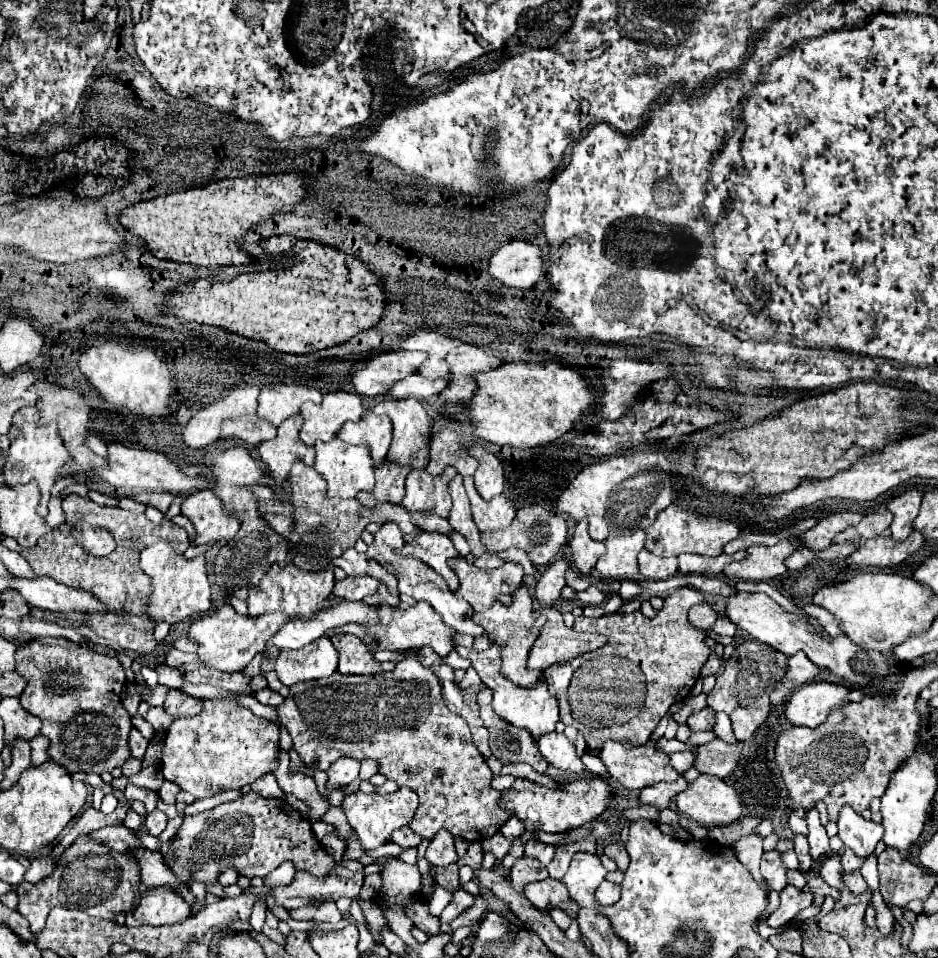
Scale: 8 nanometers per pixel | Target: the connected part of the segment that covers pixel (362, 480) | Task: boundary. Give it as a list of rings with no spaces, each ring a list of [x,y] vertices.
[[[334,436],[330,442],[316,442],[314,468],[328,482],[328,496],[354,498],[360,490],[370,492],[374,488],[374,464],[372,464],[372,456],[368,452],[368,446],[364,446],[364,444],[358,444],[358,446],[346,444],[338,436]]]

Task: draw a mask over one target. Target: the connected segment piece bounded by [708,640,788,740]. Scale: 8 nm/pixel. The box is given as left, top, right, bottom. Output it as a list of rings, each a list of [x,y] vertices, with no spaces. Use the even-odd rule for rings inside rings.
[[[746,640],[744,644],[736,646],[734,654],[724,662],[724,672],[718,674],[716,686],[708,694],[708,706],[716,712],[726,712],[732,720],[732,730],[738,740],[748,740],[760,724],[766,722],[770,714],[770,692],[776,690],[776,684],[784,678],[788,666],[788,656],[768,648],[766,644]]]

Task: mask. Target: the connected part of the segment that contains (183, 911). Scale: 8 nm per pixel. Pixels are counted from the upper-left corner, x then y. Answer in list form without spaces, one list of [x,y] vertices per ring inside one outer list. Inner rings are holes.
[[[148,886],[140,896],[134,918],[150,926],[178,924],[190,916],[188,902],[168,886]]]

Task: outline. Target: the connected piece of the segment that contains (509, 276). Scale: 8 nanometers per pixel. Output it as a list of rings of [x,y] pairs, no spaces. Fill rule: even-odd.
[[[514,240],[504,244],[492,258],[490,258],[490,268],[488,272],[516,288],[532,288],[538,278],[542,276],[542,248],[538,244],[526,242],[526,240]]]

